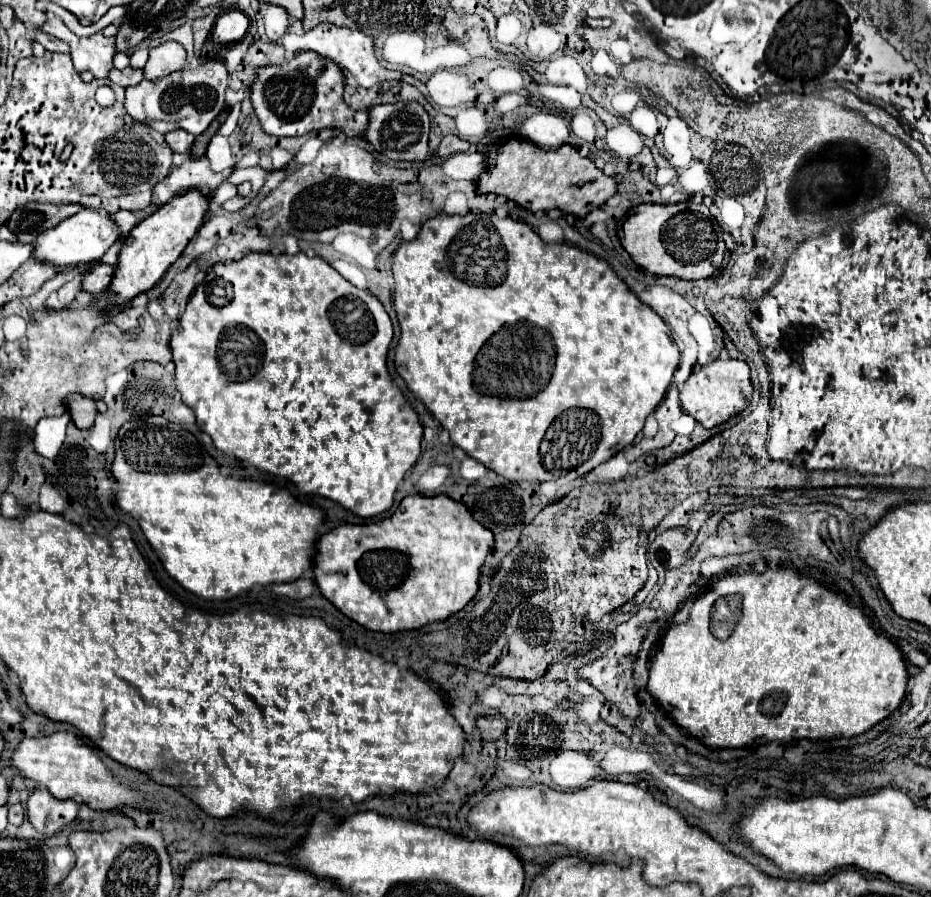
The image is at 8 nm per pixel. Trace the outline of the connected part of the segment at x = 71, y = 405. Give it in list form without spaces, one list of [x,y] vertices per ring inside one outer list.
[[[69,395],[65,399],[67,411],[71,413],[71,421],[79,427],[79,429],[89,429],[95,423],[95,415],[97,415],[97,407],[95,401],[91,399],[83,399],[81,395]]]

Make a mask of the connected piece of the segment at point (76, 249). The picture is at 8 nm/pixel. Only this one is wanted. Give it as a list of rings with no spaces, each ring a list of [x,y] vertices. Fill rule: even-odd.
[[[81,209],[79,213],[63,219],[49,231],[43,231],[33,247],[33,259],[43,261],[55,267],[75,267],[99,261],[101,255],[117,241],[117,225],[111,223],[107,215],[101,215],[93,209]]]

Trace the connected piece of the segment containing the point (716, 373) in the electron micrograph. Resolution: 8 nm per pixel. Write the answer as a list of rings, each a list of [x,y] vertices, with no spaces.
[[[715,359],[705,367],[701,365],[693,367],[681,391],[681,407],[687,415],[697,419],[705,429],[713,429],[717,425],[727,423],[743,409],[747,409],[751,401],[751,393],[753,393],[753,381],[751,381],[749,365],[745,361]]]

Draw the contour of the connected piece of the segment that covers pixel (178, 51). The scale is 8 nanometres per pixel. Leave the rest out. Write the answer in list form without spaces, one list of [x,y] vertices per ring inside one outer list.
[[[167,41],[149,51],[149,61],[143,69],[143,77],[145,79],[161,79],[161,77],[171,75],[185,67],[187,67],[185,49],[175,41]]]

